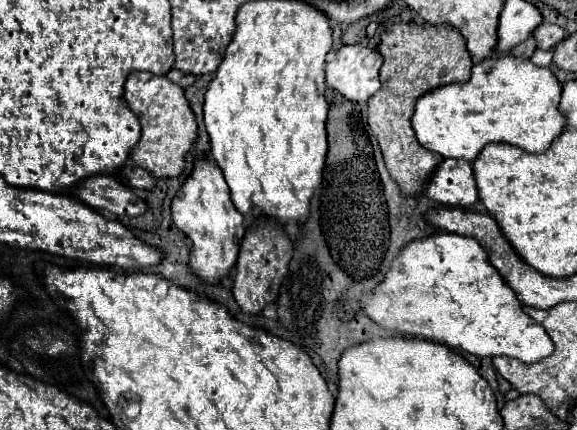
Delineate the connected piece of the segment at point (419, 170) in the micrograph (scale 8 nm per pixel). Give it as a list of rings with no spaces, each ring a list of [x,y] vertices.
[[[394,23],[382,33],[378,51],[384,59],[380,69],[380,91],[368,101],[368,125],[374,131],[378,145],[384,155],[386,169],[390,177],[400,187],[400,193],[406,197],[420,195],[436,165],[442,157],[424,149],[414,135],[412,115],[414,105],[420,95],[444,87],[448,83],[466,83],[470,79],[472,57],[466,51],[464,37],[450,25],[416,25],[416,23]]]

